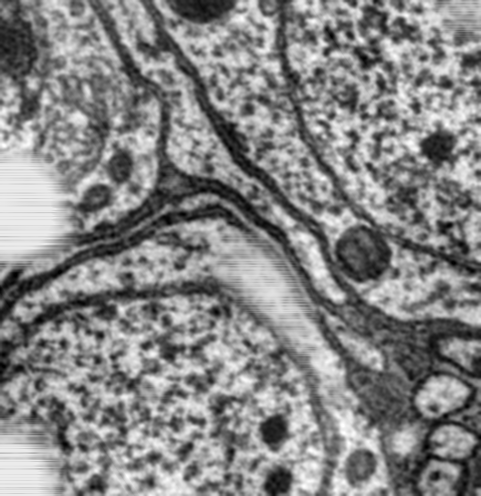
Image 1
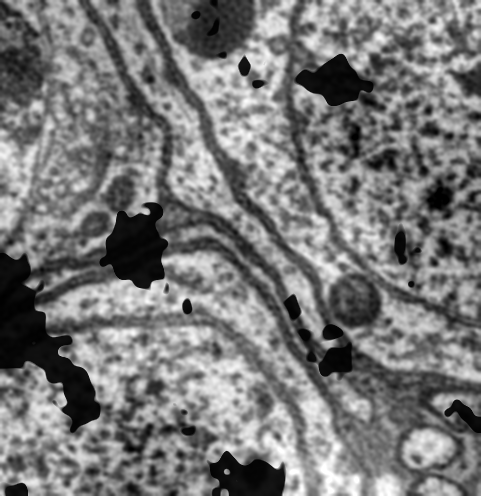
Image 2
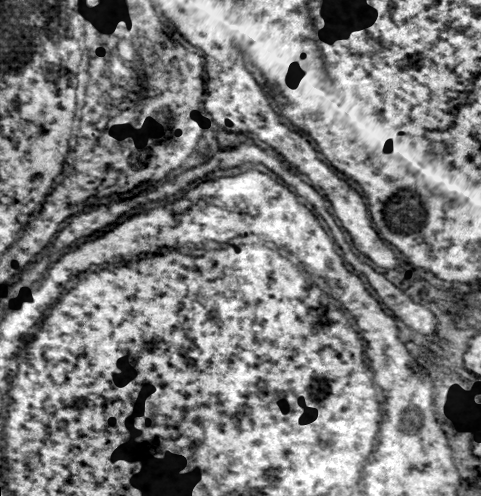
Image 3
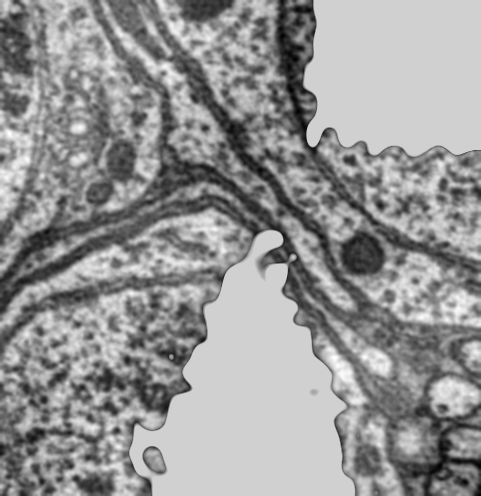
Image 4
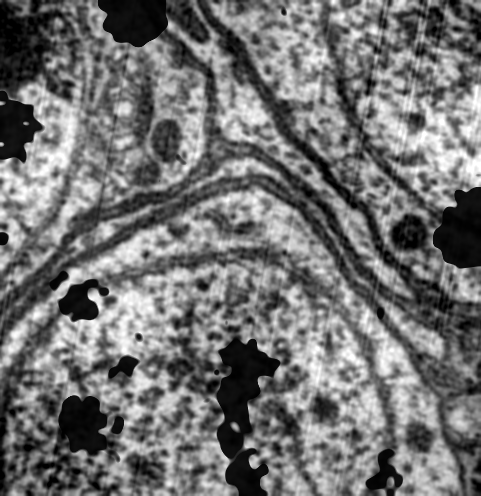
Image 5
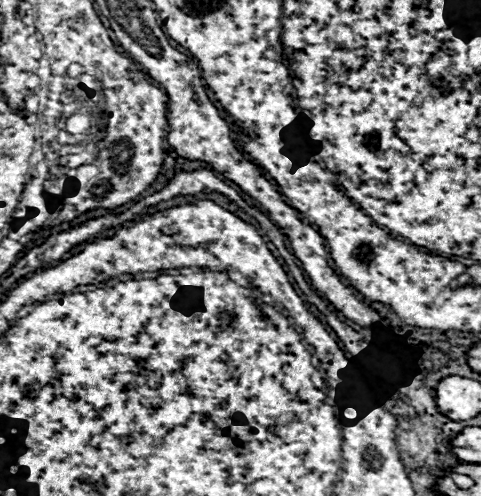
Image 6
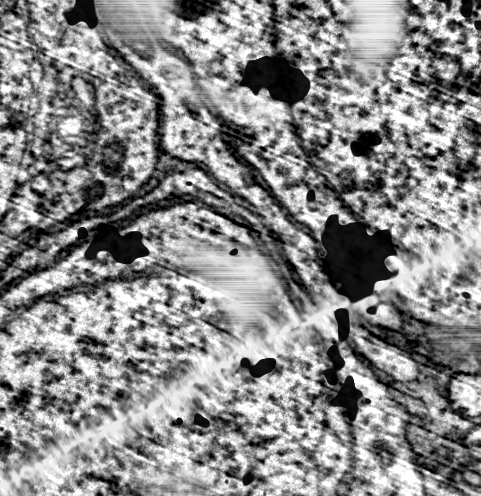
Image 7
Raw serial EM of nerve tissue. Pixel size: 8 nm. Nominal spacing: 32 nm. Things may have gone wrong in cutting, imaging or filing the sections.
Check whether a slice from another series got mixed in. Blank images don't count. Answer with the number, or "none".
none

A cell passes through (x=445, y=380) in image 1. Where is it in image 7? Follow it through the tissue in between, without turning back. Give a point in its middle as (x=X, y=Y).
(x=471, y=395)

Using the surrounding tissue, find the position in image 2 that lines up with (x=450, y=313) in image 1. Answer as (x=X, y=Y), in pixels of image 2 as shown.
(x=438, y=365)

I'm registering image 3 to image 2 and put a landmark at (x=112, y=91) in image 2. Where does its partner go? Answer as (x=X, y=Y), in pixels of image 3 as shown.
(x=144, y=24)

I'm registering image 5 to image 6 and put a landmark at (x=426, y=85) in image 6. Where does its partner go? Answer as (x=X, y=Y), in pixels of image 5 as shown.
(x=470, y=63)

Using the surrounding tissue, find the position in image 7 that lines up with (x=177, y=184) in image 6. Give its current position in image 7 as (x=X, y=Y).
(x=169, y=188)

